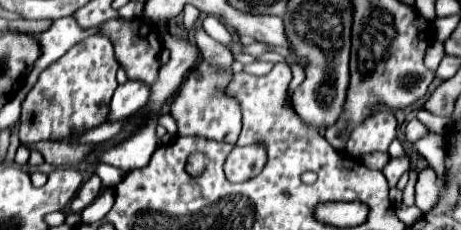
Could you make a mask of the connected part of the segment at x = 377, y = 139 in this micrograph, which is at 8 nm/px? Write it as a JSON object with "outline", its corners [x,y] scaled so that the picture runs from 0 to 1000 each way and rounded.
{"outline":[[[826,474],[761,578],[748,648],[770,683],[813,657],[839,665],[844,622],[857,604],[857,561],[861,561],[857,500],[844,474]]]}

